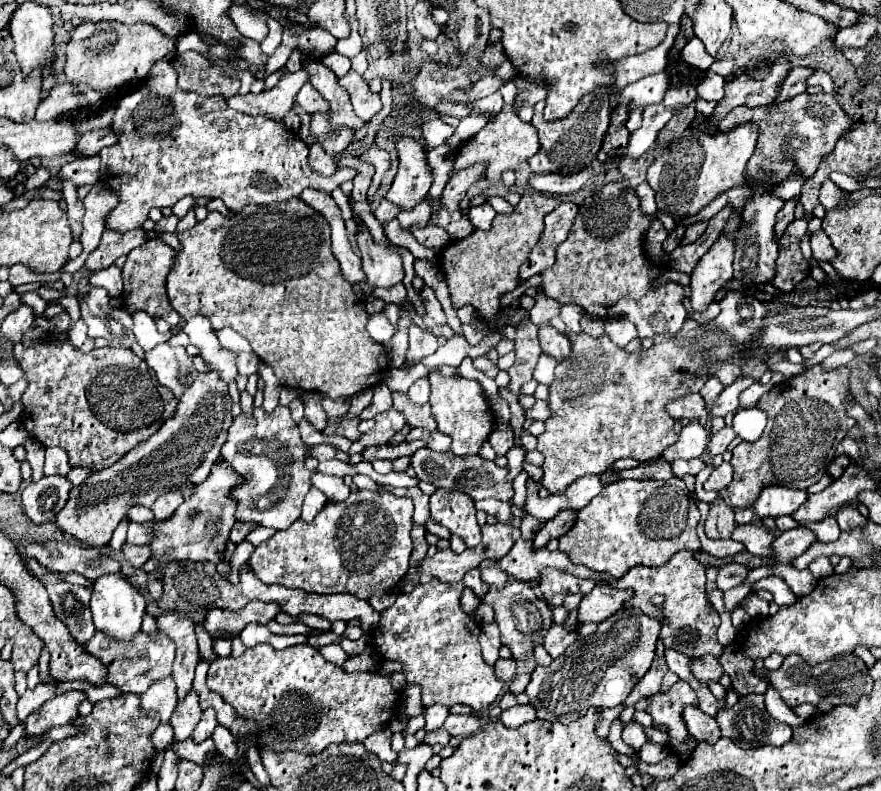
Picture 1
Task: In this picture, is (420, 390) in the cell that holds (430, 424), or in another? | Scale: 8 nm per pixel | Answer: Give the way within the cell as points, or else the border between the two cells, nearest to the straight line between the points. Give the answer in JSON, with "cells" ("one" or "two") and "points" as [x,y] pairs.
{"cells":"two","points":[[408,394],[410,400],[414,404],[424,405],[429,403]]}

